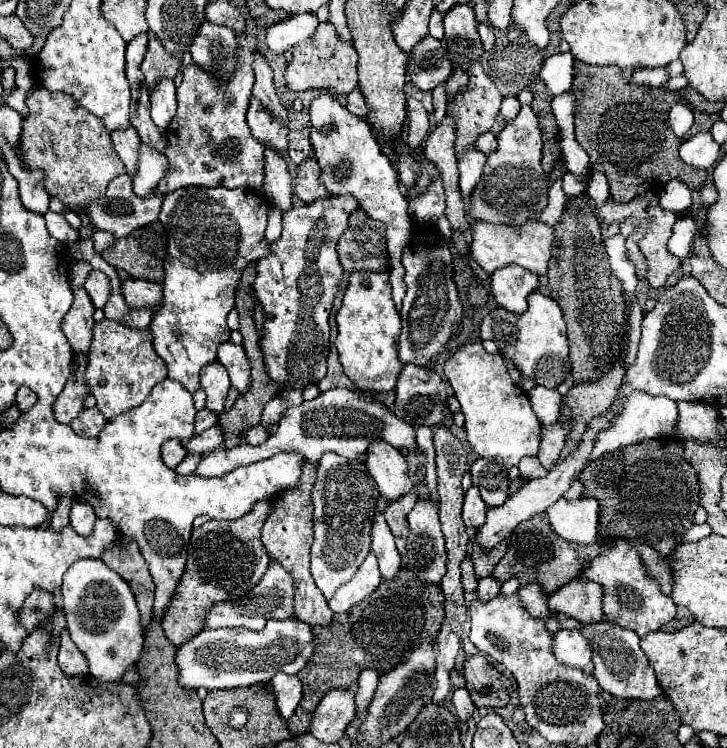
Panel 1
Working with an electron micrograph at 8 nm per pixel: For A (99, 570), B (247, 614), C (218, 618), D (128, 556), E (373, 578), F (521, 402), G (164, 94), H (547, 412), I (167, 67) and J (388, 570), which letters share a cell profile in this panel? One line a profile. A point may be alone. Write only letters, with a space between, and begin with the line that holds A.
A
B C
D
E
F
G
H
I
J

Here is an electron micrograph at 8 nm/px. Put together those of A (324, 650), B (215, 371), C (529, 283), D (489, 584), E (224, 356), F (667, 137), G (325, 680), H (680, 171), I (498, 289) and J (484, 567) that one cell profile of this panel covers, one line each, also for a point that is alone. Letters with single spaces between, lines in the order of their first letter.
A G
B
C I
D
E
F H
J

